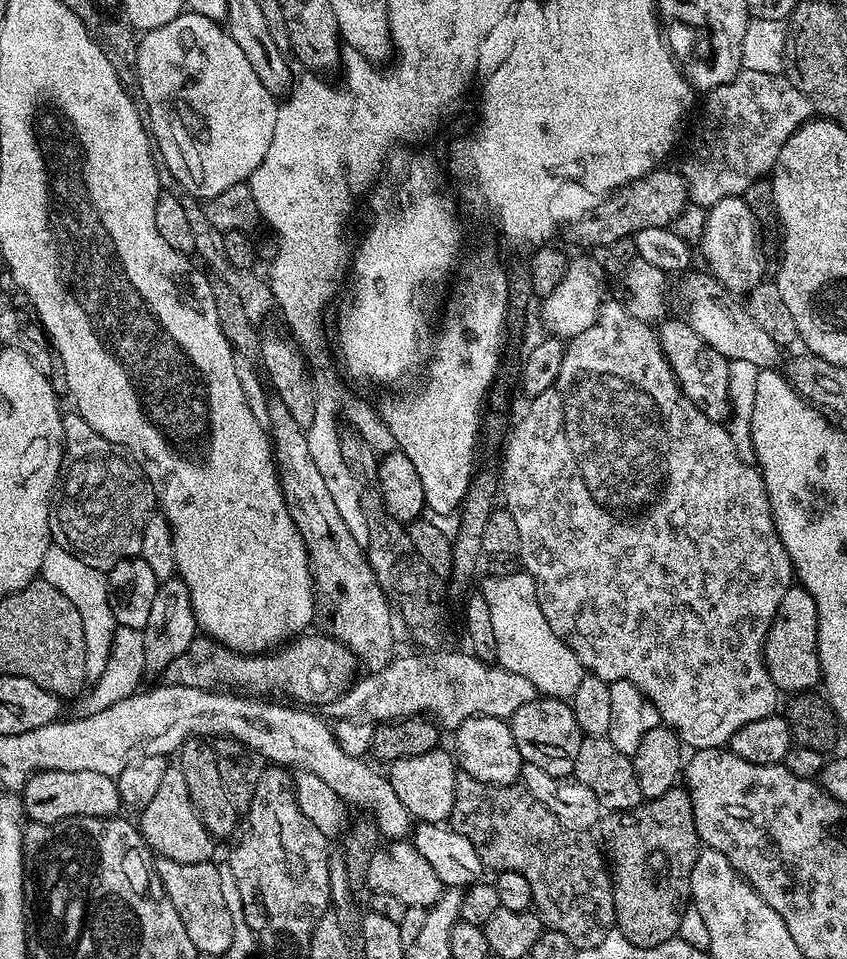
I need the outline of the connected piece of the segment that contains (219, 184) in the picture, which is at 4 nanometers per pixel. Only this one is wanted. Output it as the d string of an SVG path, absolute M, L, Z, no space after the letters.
M184 10L166 25L145 31L136 46L136 83L159 159L187 195L201 202L214 199L230 186L245 183L266 158L270 138L274 138L278 100L262 86L262 78L254 74L254 66L250 66L227 27Z

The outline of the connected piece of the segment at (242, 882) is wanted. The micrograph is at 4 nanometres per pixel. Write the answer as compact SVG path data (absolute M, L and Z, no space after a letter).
M280 766L265 767L262 778L258 778L258 790L254 790L252 804L243 817L242 831L235 841L236 849L233 850L232 857L227 857L226 863L234 874L234 882L244 903L247 919L250 922L264 920L266 927L273 928L292 940L304 942L315 930L320 917L330 908L330 840L322 834L322 830L318 830L318 826L314 826L314 822L310 822L310 818L306 818L306 814L302 814L296 801L293 777L287 774L289 775Z

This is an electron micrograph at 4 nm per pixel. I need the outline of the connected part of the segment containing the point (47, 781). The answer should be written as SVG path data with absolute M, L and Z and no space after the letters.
M50 770L49 772L36 772L28 777L22 785L22 803L27 819L36 824L53 824L66 818L75 816L111 816L121 811L120 795L115 779L106 774L94 774L94 770Z

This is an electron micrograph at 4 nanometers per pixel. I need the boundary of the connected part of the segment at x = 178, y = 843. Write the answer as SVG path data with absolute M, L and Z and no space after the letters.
M178 766L165 767L158 791L154 793L154 798L150 798L146 807L139 809L138 816L140 835L159 859L203 864L213 859L212 851L218 847L217 841L208 833L206 826L202 826L194 810L194 802L190 802L190 789L186 787L186 778Z

